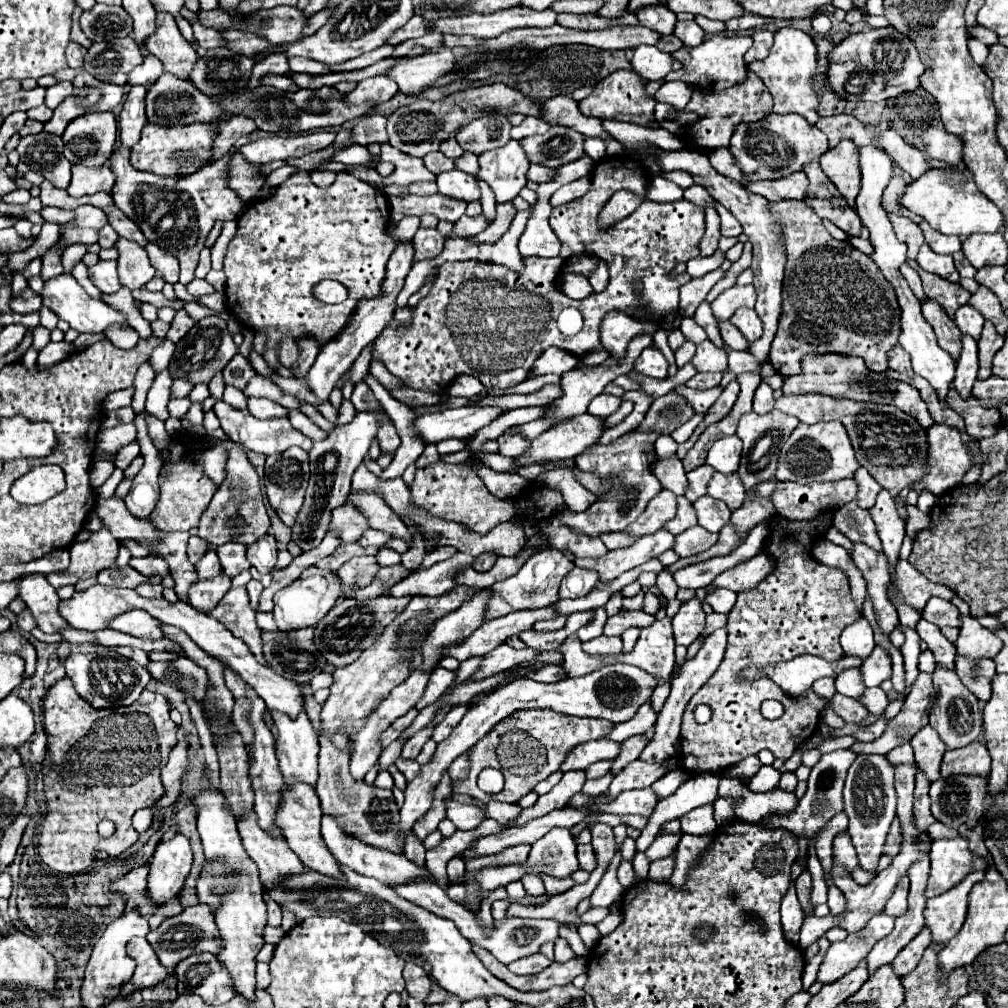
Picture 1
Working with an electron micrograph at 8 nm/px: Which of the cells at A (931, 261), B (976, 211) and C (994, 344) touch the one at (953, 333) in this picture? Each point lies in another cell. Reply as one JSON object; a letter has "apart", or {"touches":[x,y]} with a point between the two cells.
{"A":"apart","B":"apart","C":"apart"}

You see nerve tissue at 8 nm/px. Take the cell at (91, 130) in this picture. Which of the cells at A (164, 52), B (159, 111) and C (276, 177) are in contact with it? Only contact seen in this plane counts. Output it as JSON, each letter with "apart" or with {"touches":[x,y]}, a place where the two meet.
{"A":"apart","B":"apart","C":"apart"}

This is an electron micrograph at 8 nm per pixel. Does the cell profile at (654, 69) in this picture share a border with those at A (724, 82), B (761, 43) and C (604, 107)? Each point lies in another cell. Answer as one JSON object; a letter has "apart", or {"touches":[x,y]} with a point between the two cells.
{"A":{"touches":[674,70]},"B":"apart","C":{"touches":[638,74]}}

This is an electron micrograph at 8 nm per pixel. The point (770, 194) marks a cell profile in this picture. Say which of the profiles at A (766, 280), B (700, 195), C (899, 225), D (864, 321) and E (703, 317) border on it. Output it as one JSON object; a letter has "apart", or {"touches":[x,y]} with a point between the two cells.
{"A":{"touches":[757,193]},"B":"apart","C":"apart","D":{"touches":[787,199]},"E":"apart"}

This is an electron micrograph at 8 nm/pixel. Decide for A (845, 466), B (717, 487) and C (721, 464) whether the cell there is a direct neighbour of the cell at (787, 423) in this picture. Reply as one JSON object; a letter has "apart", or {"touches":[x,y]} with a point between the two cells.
{"A":{"touches":[781,448]},"B":{"touches":[741,480]},"C":{"touches":[741,451]}}

